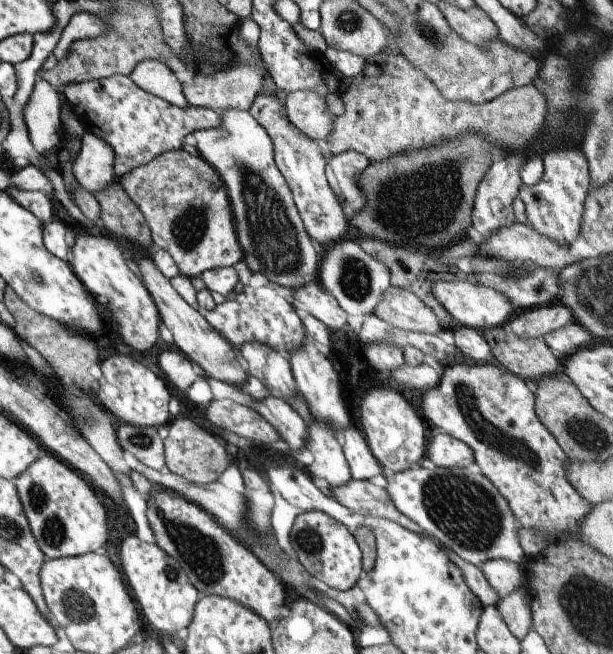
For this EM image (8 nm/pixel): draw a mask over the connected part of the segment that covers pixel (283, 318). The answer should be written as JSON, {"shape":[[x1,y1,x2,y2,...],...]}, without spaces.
{"shape":[[179,274,171,279,171,283,174,290,186,300,186,303,190,304,194,310,198,310,206,318,206,321,220,335,224,334,232,345,241,345,242,347,245,343,265,343,280,355,288,358,289,352,299,349,306,339,304,326,296,315,295,308,290,304,290,300,285,300,272,288,244,286,244,291,237,295,234,300,227,300,224,304,218,304,209,311,200,307,191,278]]}

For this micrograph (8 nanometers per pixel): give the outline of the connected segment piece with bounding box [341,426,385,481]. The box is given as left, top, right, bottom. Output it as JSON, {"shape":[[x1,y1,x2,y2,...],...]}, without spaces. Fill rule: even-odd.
{"shape":[[354,426,346,427,345,431,342,432,341,446,343,447,352,479,368,481,372,477,385,472,370,451,364,434]]}

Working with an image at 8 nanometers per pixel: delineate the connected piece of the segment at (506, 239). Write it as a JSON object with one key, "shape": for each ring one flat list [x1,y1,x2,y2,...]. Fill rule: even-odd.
{"shape":[[515,223,512,226,500,228,496,232,492,232,480,246,476,256,490,256,490,258,505,259,506,261,522,262,526,266,539,266,564,269,569,265,578,263,582,258,576,258,570,254,570,244,556,244,552,240,548,240,548,236,540,236,534,228,528,228,524,223]]}

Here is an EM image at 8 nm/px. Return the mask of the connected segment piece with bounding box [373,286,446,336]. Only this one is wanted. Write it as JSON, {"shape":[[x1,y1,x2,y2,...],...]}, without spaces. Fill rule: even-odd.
{"shape":[[391,286,375,307,373,314,394,329,436,336,442,328,433,310,425,306,410,290]]}

